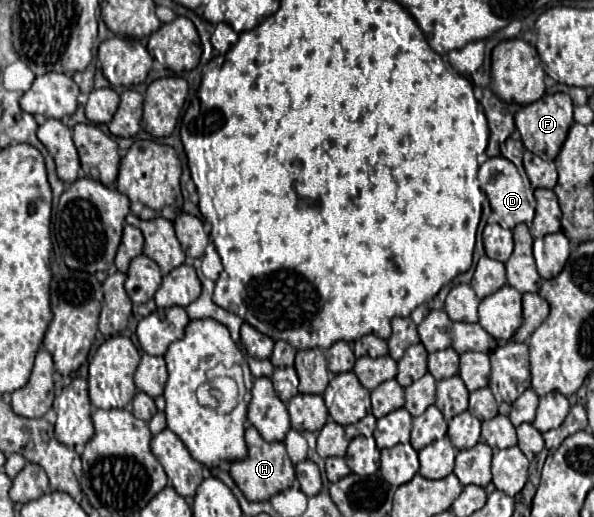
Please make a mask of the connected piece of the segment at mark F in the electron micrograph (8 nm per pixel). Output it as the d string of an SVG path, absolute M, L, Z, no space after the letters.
M544 94L538 102L532 102L532 104L526 104L522 106L516 116L514 116L514 122L516 122L516 129L520 133L521 141L526 150L530 150L532 154L540 156L540 158L548 158L548 160L554 160L568 136L568 130L570 126L574 124L574 118L572 118L572 100L568 94Z

